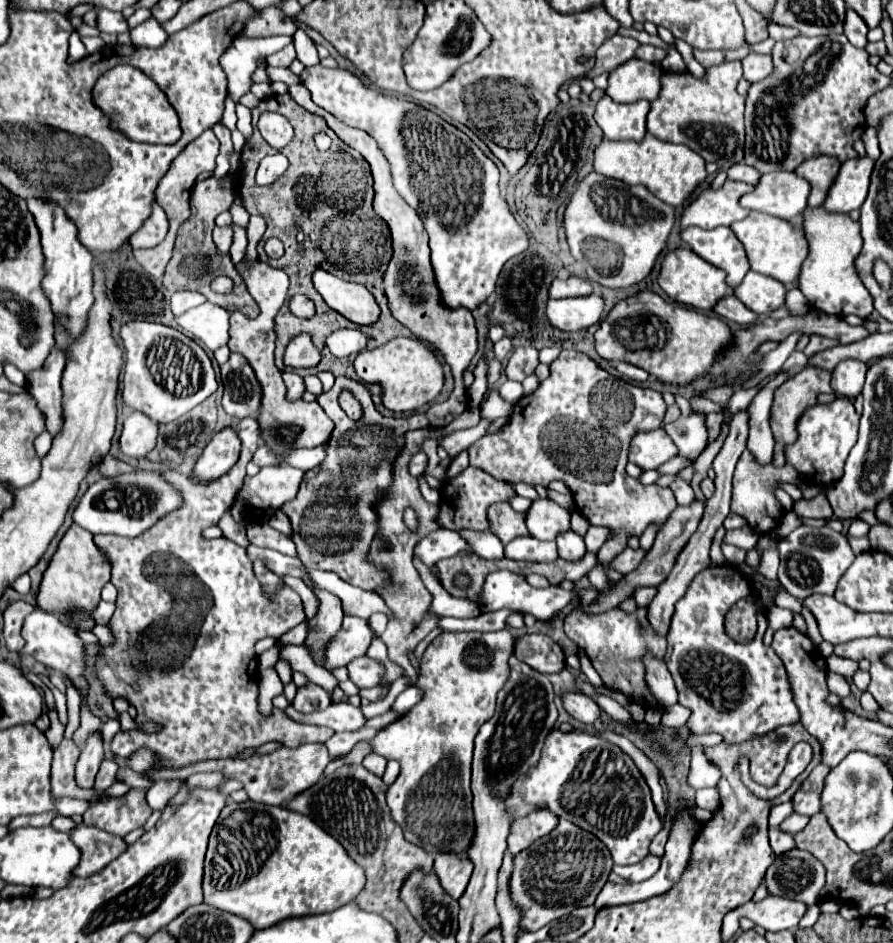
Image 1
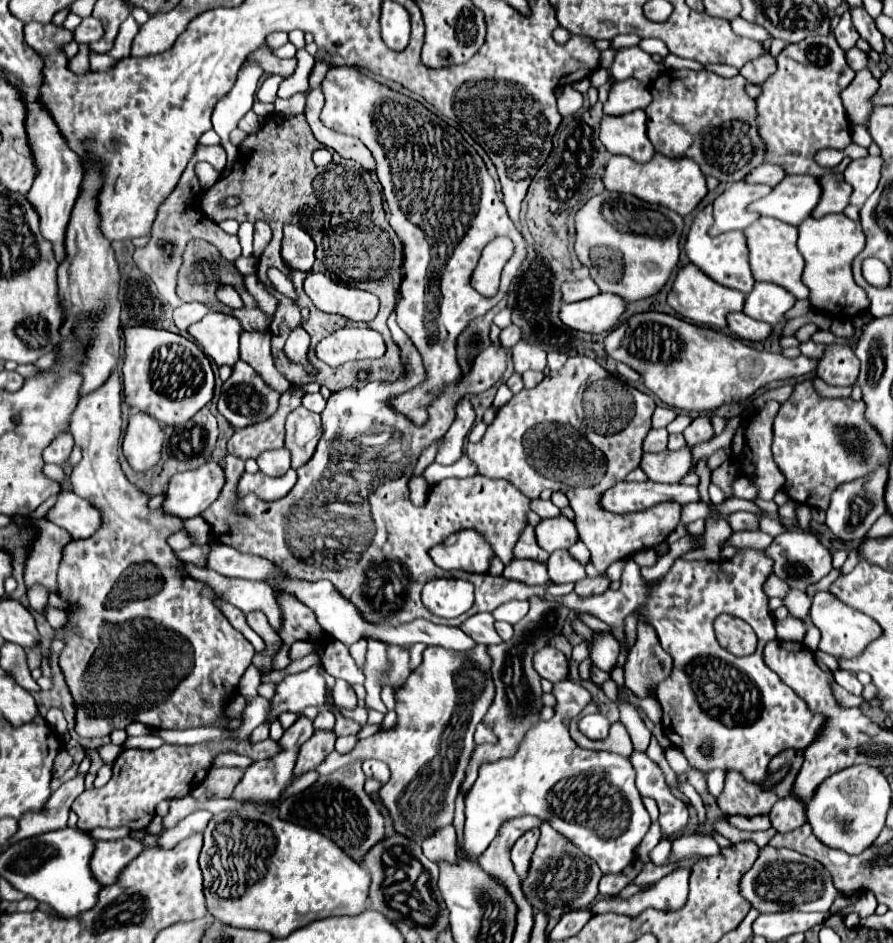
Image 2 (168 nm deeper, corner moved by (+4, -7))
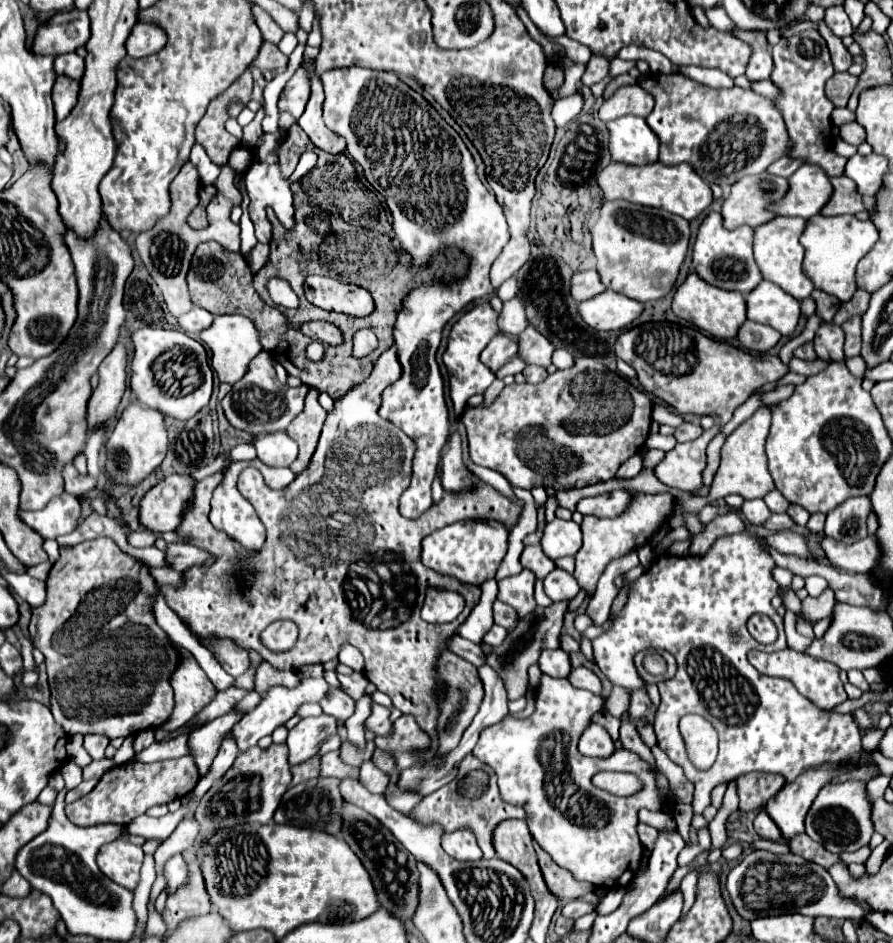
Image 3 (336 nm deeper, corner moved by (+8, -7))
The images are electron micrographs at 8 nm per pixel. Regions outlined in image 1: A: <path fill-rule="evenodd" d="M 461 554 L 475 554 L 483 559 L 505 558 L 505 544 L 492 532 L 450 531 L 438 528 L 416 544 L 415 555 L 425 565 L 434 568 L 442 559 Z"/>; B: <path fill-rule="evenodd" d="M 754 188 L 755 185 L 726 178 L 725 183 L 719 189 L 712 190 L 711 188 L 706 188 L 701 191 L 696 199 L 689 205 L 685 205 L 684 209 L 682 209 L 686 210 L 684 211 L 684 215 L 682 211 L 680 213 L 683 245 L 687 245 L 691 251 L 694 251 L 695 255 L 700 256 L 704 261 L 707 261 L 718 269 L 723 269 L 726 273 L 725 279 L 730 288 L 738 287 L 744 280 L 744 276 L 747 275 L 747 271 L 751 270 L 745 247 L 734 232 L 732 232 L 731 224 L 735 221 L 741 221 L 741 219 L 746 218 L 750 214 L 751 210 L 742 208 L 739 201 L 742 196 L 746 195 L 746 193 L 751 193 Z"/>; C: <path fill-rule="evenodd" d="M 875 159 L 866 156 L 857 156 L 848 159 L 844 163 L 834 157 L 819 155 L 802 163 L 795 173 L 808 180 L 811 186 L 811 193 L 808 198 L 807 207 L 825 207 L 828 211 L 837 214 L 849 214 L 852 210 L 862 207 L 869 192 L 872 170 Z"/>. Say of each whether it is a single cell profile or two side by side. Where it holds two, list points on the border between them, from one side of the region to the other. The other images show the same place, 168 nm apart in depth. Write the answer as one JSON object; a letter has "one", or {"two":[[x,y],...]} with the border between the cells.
{"A":{"two":[[460,532],[467,543],[475,553]]},"B":{"two":[[730,226],[720,225],[711,229],[705,229],[691,225],[682,230]]},"C":{"two":[[841,163],[833,183],[828,189],[823,205]]}}

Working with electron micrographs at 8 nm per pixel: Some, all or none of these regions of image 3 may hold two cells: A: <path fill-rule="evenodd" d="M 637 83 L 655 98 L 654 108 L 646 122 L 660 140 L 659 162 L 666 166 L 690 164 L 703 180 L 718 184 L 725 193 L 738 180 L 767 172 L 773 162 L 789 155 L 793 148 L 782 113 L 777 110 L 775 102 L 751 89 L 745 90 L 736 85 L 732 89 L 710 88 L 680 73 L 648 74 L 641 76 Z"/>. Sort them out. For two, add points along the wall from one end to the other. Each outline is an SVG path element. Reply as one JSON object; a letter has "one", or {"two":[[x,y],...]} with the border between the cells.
{"A":"one"}

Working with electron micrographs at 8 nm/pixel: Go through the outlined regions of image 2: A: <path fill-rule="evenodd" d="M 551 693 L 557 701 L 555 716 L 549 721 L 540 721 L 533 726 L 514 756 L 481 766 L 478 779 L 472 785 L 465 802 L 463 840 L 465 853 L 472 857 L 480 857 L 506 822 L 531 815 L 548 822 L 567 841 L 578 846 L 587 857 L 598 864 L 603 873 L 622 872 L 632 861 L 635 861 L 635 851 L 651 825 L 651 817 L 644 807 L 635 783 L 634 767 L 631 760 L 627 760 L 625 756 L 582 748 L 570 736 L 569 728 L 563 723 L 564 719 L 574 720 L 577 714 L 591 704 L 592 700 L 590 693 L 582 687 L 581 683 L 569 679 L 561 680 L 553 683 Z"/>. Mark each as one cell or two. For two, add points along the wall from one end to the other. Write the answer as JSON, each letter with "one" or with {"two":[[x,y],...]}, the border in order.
{"A":"one"}

